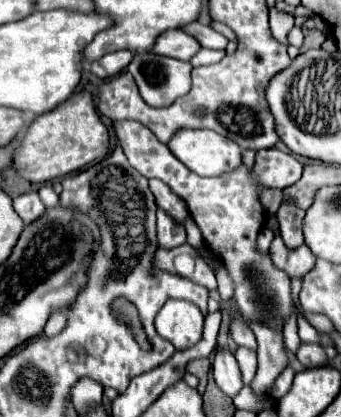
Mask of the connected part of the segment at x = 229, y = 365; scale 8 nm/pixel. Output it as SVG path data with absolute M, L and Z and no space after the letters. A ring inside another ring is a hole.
M218 351L212 363L212 373L216 385L228 395L234 397L244 387L244 381L240 379L240 367L236 363L236 357L230 351Z

